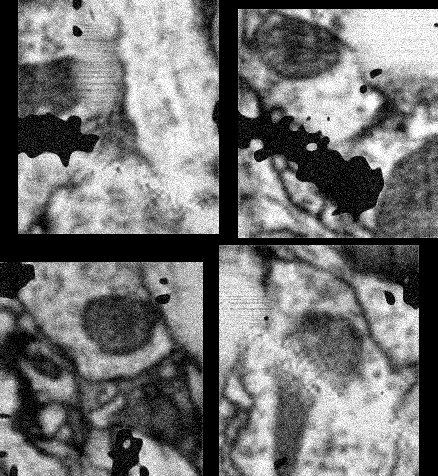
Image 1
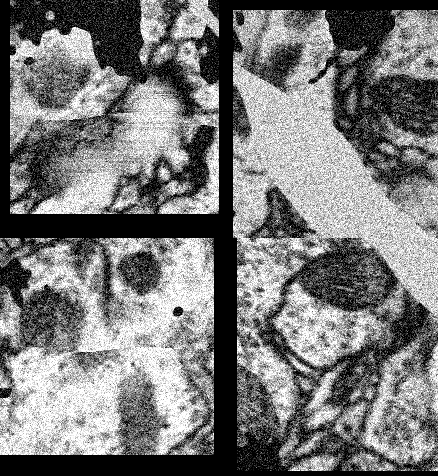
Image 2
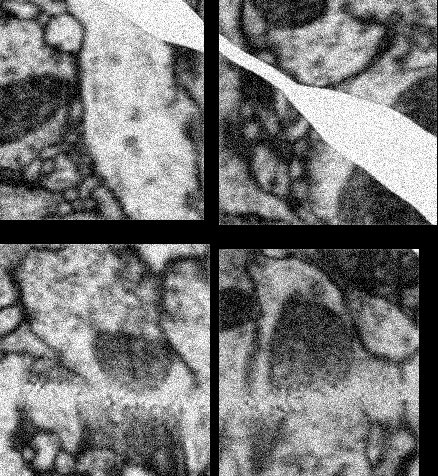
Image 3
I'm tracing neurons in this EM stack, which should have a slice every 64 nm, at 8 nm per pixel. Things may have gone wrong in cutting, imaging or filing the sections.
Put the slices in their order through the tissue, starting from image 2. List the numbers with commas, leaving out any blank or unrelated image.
2, 1, 3

